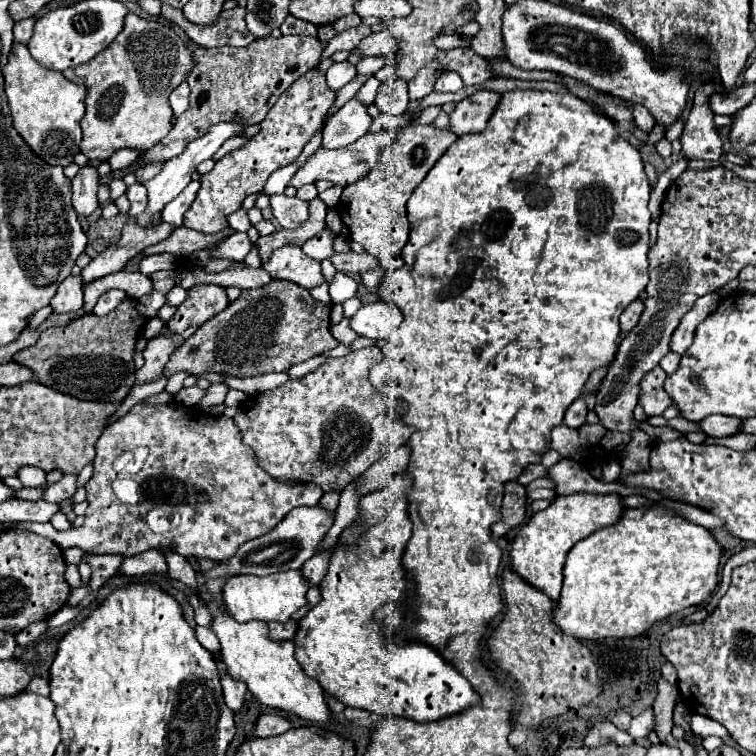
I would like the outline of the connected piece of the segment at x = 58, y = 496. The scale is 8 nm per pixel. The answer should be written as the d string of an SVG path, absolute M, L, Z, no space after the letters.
M64 475L44 492L43 499L52 503L60 503L62 500L71 498L77 490L76 482L76 475Z

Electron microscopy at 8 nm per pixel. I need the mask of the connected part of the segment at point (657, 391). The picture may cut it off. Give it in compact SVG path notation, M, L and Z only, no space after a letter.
M657 365L655 369L651 369L639 385L639 405L645 409L647 417L653 415L661 415L669 405L669 395L663 389L663 381L667 375L663 373L663 369Z

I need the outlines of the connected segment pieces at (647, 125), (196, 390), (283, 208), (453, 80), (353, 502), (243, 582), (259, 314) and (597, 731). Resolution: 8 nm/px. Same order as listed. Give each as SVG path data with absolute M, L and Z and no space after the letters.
M621 101L631 107L635 124L645 132L651 133L655 126L655 119L651 115L651 113L649 113L649 111L645 107L643 107L643 105L639 105L631 101Z
M198 386L182 388L175 396L177 403L185 405L186 407L197 405L205 395L205 390Z
M271 195L271 209L283 229L295 229L309 217L309 205L297 197Z
M443 71L435 83L435 91L441 91L441 93L443 91L459 91L461 87L463 87L463 81L453 71Z
M353 483L341 493L341 501L339 501L339 507L337 507L337 517L335 517L335 525L331 525L331 531L329 531L329 535L325 537L325 541L321 543L321 549L317 551L317 553L321 553L321 551L327 551L327 549L331 549L333 545L335 545L335 541L337 541L337 537L339 537L339 533L349 525L349 523L353 523L355 521L355 517L359 515L359 501L361 501L361 497L357 497L355 493L353 493Z
M285 571L285 573L273 573L267 577L257 575L237 575L231 577L223 585L223 603L227 611L233 615L237 623L247 621L289 621L289 617L303 605L307 605L305 593L309 589L309 583L301 577L301 571Z
M273 279L261 289L241 291L237 301L229 303L225 311L201 325L197 333L171 355L163 377L169 379L179 371L195 377L205 373L253 377L287 371L291 365L339 345L331 335L329 313L329 305L315 301L307 289L289 281Z
M607 719L595 723L595 725L587 731L587 735L585 735L585 745L587 745L587 747L599 747L599 745L605 745L605 743L609 743L609 741L613 741L613 743L617 743L617 745L631 745L635 739L633 739L629 733L617 729L617 727L615 727L611 721L607 721Z

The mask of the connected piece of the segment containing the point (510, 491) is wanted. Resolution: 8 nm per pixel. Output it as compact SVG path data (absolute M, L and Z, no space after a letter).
M509 481L509 485L505 485L505 497L501 507L503 517L499 523L495 523L493 535L503 537L509 529L521 525L525 519L525 505L527 505L525 487L521 487L517 481Z

